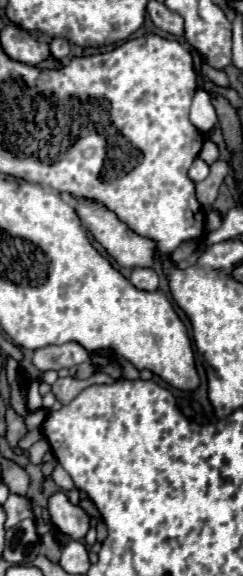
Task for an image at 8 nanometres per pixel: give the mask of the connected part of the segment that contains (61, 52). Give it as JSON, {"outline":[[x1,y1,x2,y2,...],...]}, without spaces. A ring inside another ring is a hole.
{"outline":[[60,38,50,40,50,54,52,54,54,60,66,58,68,52,70,52,70,42,68,40,60,40]]}

